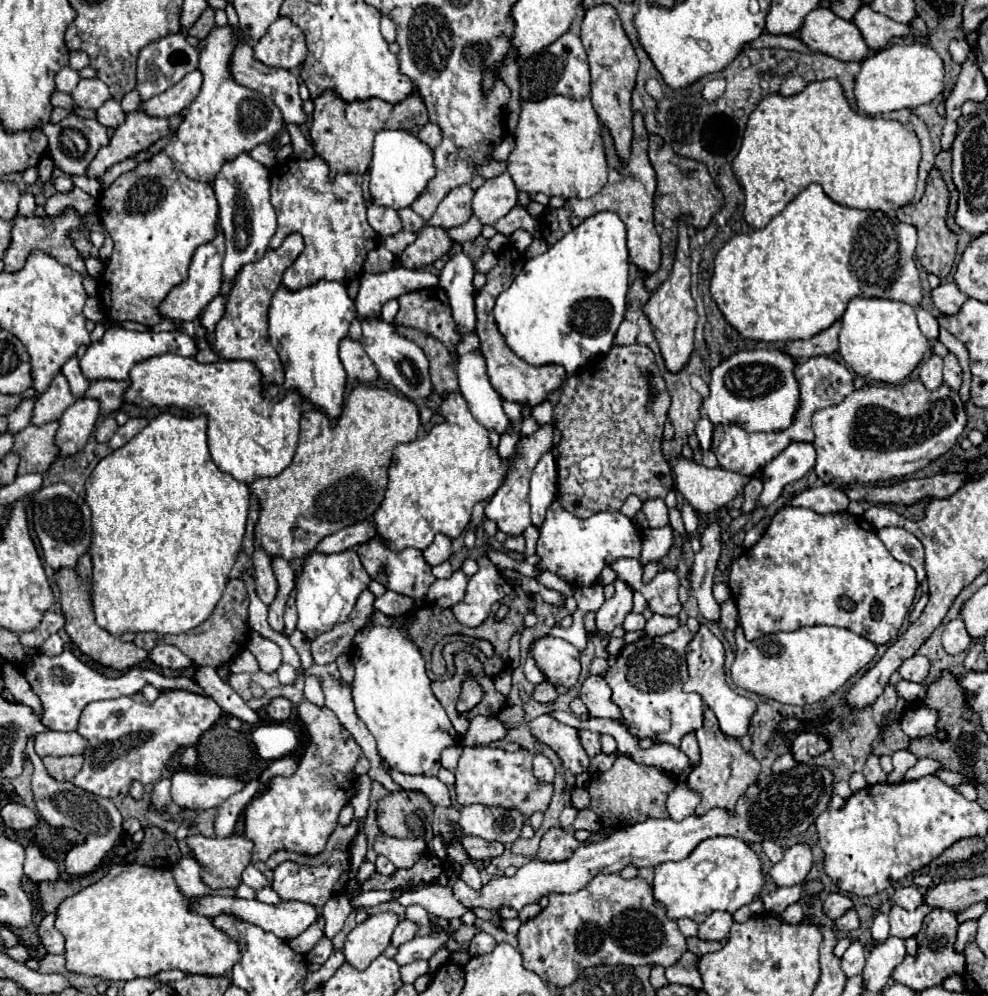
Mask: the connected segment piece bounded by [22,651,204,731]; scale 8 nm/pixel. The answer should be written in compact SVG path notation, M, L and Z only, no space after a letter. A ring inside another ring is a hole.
M64 651L58 657L36 655L32 659L26 659L24 667L22 667L22 673L28 679L32 691L42 701L42 707L44 707L42 723L52 731L76 731L78 721L80 721L80 713L88 703L100 701L100 699L116 699L116 697L124 697L124 695L130 697L130 695L142 691L146 683L154 683L160 691L184 689L184 691L198 693L198 695L204 693L202 687L198 687L198 683L194 683L188 677L172 677L172 679L168 679L168 677L164 677L160 673L152 673L152 671L142 669L142 667L132 667L124 675L110 679L110 677L98 673L96 669L92 669L90 665L86 665L84 661L80 661L72 651ZM154 677L158 677L158 681Z

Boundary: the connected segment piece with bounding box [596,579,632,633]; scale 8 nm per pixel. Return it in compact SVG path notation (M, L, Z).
M620 579L614 581L614 587L614 597L604 601L604 605L596 611L596 627L604 633L610 633L616 625L624 623L624 617L632 611L632 589Z

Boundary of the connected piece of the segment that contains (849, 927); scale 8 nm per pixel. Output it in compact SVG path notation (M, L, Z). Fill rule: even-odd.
M850 909L848 913L844 913L840 919L836 919L836 921L834 921L834 927L836 927L838 931L842 931L842 933L850 933L850 931L858 929L858 927L860 927L860 921L858 921L856 911L854 911L854 909Z

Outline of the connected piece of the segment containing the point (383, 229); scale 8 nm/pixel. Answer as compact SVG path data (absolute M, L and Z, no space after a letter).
M374 201L368 205L368 223L382 237L394 235L402 229L398 213L394 209L384 209L384 205L376 205Z

